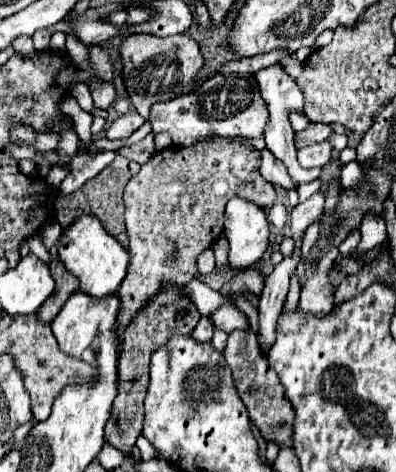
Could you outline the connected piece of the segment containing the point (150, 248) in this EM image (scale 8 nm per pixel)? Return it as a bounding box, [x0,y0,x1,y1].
[118,140,276,326]

